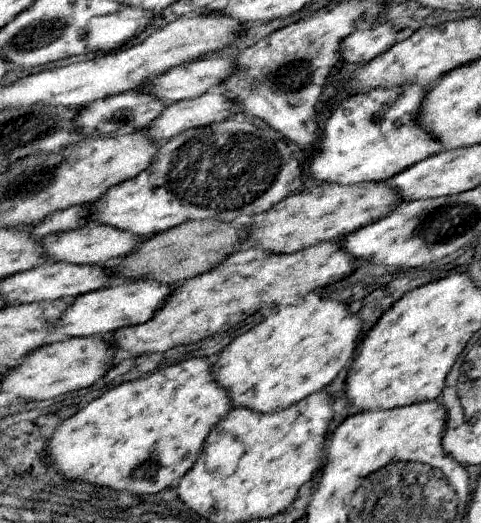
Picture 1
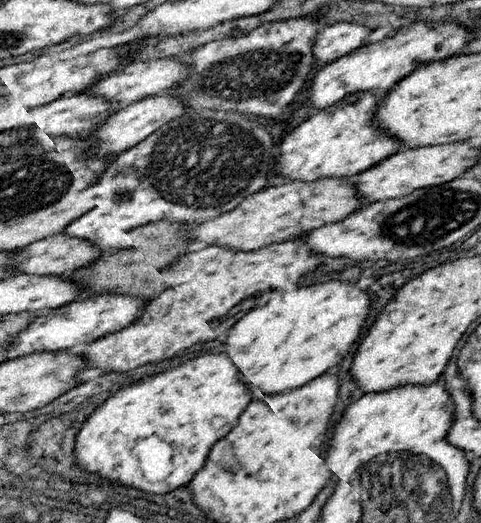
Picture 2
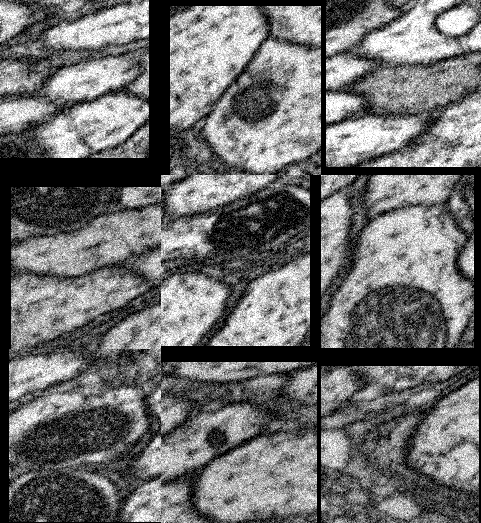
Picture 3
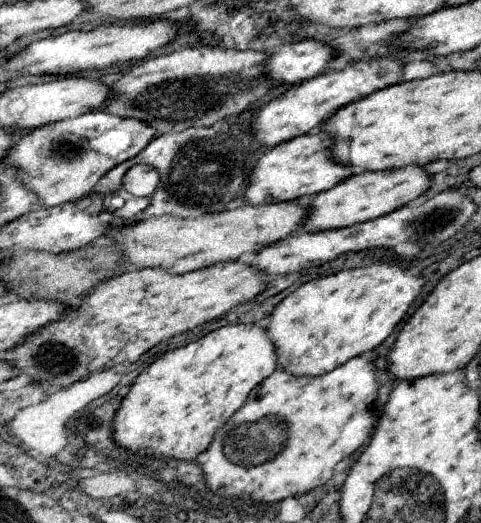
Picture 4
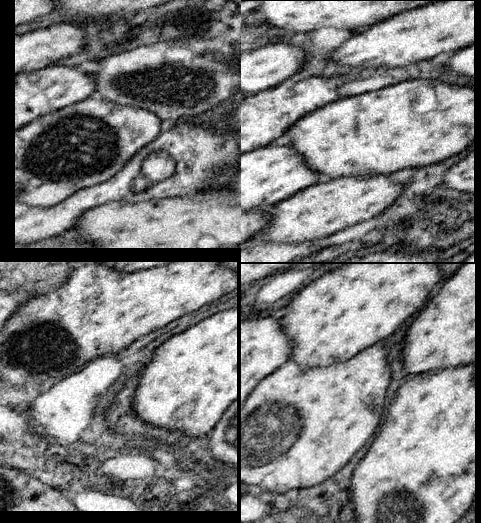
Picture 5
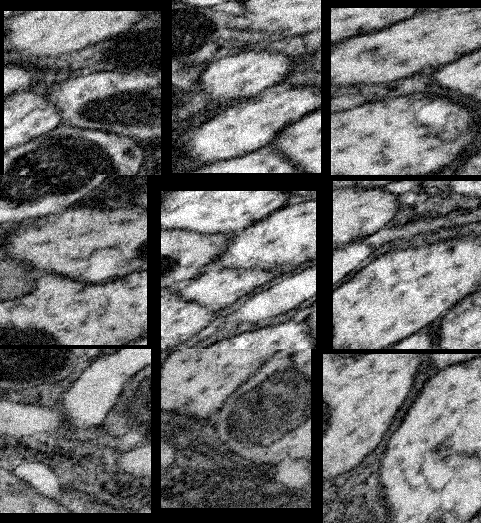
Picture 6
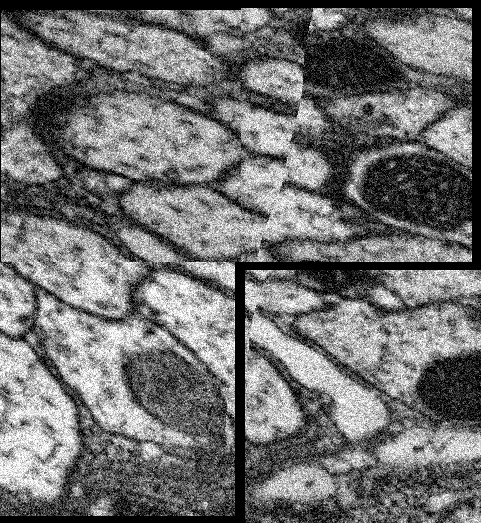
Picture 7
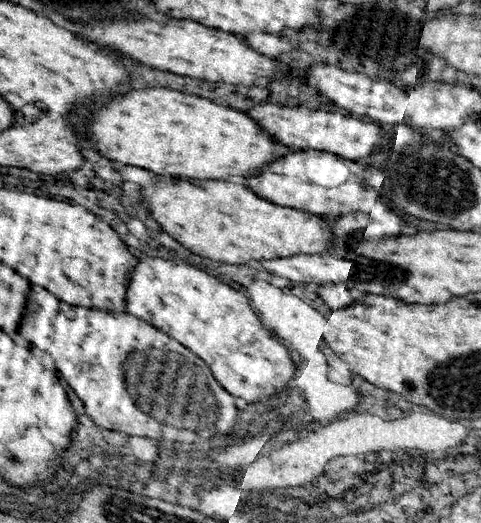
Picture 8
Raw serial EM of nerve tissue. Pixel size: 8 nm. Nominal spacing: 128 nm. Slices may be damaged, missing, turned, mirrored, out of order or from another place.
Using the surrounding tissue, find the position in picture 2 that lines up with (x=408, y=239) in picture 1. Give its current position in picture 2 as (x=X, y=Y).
(x=401, y=232)

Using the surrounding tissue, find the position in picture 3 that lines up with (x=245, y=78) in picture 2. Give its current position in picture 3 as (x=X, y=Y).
(x=100, y=432)

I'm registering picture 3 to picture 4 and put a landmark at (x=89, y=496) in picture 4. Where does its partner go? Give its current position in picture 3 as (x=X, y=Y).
(x=407, y=512)

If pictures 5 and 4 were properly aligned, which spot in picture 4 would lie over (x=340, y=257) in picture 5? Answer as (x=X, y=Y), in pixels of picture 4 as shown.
(x=347, y=257)

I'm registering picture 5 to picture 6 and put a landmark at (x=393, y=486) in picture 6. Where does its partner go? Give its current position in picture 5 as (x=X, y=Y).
(x=385, y=483)

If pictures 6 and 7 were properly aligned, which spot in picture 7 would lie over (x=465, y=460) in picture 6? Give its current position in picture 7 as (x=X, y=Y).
(x=13, y=435)

